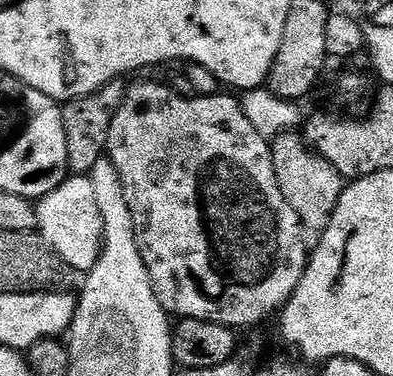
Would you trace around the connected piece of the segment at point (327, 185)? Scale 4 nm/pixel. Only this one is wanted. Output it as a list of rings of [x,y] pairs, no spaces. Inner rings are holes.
[[[284,132],[272,139],[271,149],[275,164],[275,180],[279,180],[279,192],[283,192],[283,200],[295,208],[295,216],[299,216],[301,233],[305,235],[305,249],[311,252],[319,244],[323,232],[327,232],[327,224],[331,224],[331,216],[339,204],[339,196],[345,191],[346,179],[325,158],[319,156],[297,132]]]

